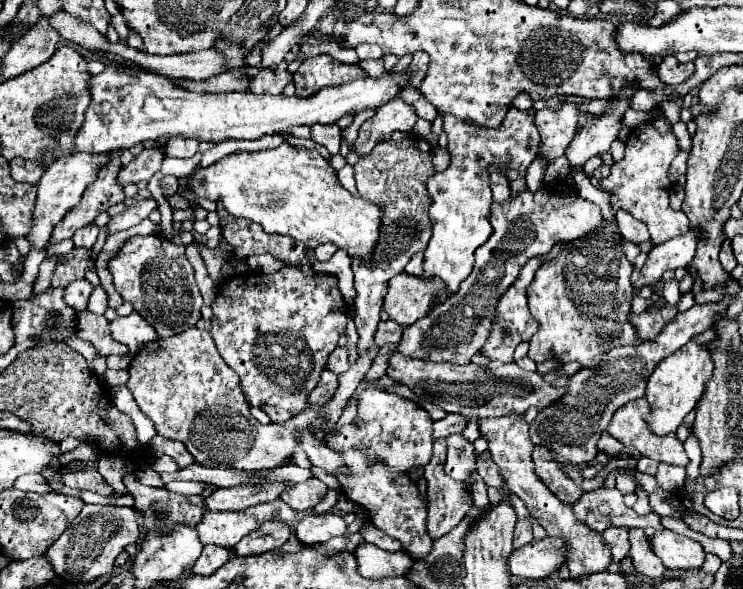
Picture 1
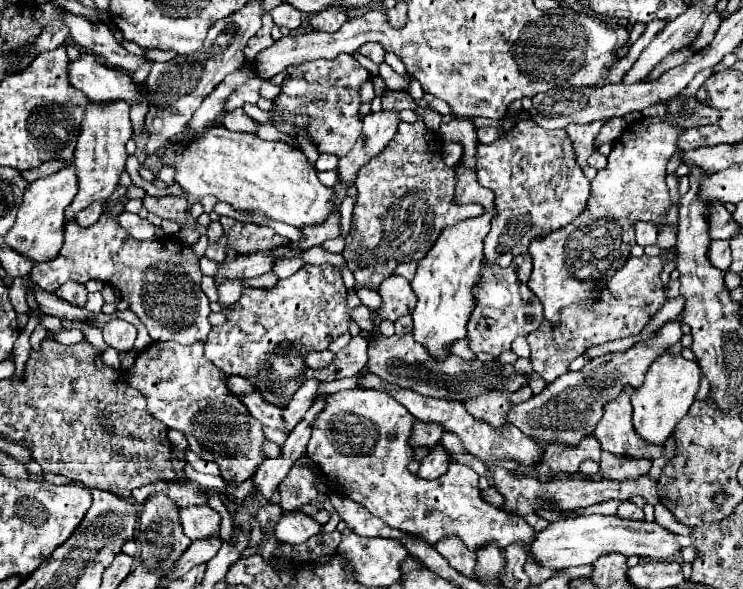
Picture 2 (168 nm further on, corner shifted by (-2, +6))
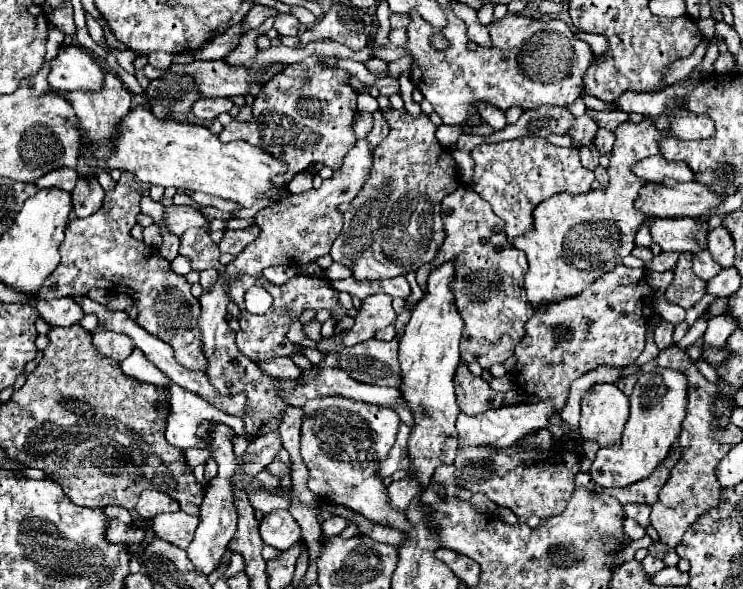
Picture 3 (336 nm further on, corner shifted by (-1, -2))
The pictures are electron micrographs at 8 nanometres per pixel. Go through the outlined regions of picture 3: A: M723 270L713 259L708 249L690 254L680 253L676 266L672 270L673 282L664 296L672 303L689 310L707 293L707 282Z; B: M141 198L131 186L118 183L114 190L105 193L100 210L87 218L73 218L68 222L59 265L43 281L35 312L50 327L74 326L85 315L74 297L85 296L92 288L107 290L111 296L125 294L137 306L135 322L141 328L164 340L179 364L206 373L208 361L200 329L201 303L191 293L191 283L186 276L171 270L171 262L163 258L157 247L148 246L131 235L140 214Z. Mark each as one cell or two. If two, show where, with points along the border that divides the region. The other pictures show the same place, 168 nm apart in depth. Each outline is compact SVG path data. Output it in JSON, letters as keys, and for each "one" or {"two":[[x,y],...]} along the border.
{"A":{"two":[[693,255],[691,259],[692,269],[706,282]]},"B":{"two":[[73,297],[65,295],[56,298],[38,299]]}}

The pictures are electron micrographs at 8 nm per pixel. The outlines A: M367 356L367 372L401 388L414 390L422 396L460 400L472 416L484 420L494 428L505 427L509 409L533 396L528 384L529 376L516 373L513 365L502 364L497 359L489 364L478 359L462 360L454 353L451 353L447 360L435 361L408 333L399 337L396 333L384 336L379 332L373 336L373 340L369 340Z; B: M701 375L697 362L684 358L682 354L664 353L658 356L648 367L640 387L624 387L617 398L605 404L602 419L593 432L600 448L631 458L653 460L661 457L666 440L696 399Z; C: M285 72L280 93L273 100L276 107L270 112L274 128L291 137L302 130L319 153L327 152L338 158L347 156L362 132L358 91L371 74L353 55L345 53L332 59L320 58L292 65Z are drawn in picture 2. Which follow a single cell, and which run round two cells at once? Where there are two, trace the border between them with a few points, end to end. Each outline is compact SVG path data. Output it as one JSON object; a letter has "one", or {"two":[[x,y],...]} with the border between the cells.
{"A":{"two":[[527,384],[524,383],[511,391],[498,388],[489,389],[479,392],[462,402]]},"B":{"two":[[634,388],[630,394],[632,407],[631,423],[633,428],[648,442],[662,446]]},"C":"one"}

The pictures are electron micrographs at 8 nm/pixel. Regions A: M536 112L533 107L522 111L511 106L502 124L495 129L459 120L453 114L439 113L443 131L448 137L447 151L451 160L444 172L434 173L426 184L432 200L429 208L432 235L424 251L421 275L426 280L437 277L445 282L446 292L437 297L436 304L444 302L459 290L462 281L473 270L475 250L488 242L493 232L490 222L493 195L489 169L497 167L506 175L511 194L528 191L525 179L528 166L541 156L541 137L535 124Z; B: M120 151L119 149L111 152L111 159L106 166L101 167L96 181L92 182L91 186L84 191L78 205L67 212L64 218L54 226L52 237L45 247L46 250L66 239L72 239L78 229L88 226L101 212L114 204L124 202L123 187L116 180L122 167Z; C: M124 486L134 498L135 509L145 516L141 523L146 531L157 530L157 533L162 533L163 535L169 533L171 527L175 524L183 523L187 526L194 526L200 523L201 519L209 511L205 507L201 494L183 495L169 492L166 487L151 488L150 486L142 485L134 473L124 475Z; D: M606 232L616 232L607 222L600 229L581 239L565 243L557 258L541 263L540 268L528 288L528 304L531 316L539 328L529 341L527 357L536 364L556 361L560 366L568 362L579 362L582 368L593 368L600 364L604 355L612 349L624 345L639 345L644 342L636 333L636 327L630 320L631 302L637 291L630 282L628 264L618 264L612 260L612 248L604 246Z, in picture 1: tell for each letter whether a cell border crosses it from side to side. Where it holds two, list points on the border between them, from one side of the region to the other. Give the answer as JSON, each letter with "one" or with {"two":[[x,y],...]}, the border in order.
{"A":"one","B":"one","C":"one","D":"one"}

